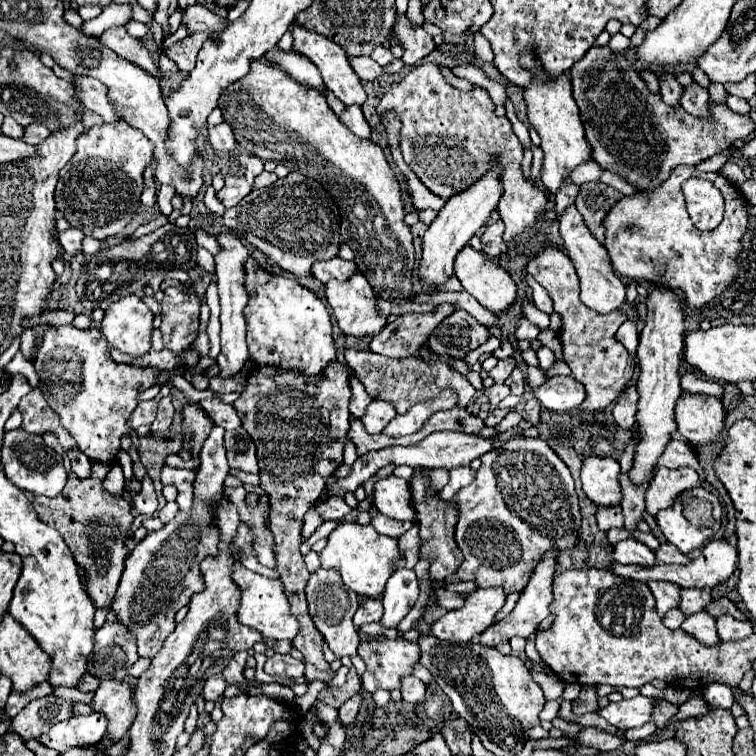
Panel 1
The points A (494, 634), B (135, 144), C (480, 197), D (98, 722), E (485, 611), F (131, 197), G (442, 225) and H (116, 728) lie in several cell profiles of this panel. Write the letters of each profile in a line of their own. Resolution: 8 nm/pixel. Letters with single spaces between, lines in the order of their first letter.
A
B F
C G
D
E
H

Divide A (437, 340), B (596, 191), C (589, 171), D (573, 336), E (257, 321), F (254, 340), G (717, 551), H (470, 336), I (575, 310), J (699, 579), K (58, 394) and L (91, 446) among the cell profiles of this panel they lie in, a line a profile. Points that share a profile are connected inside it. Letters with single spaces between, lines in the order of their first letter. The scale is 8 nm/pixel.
A H
B
C
D I
E F
G J
K L

